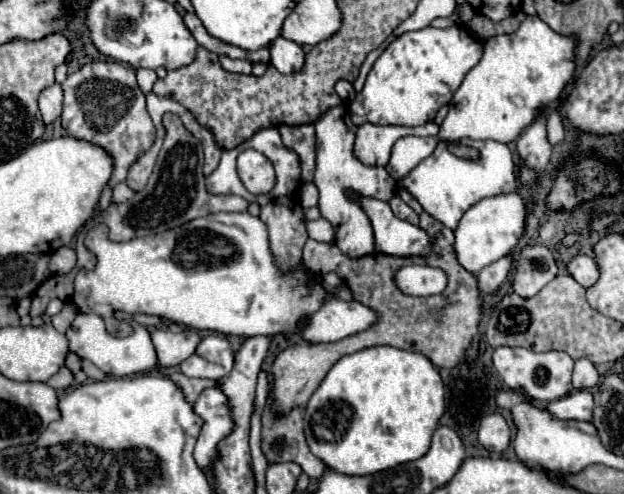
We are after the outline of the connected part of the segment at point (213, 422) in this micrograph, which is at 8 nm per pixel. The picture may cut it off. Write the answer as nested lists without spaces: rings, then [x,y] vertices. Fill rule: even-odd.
[[[220,387],[206,389],[194,403],[194,411],[204,419],[194,459],[198,467],[208,473],[212,471],[214,461],[218,461],[218,443],[234,431],[234,419],[230,415],[230,403],[226,403],[226,395],[222,395]]]

